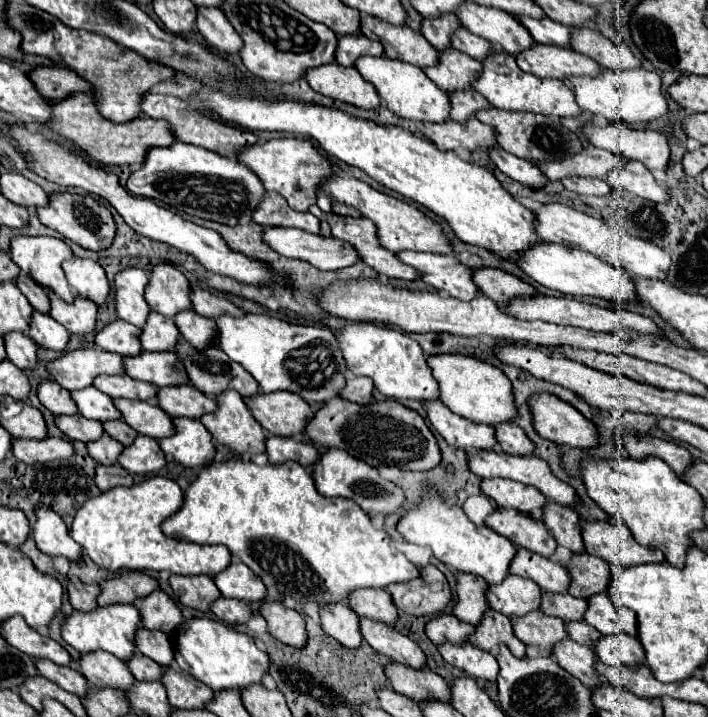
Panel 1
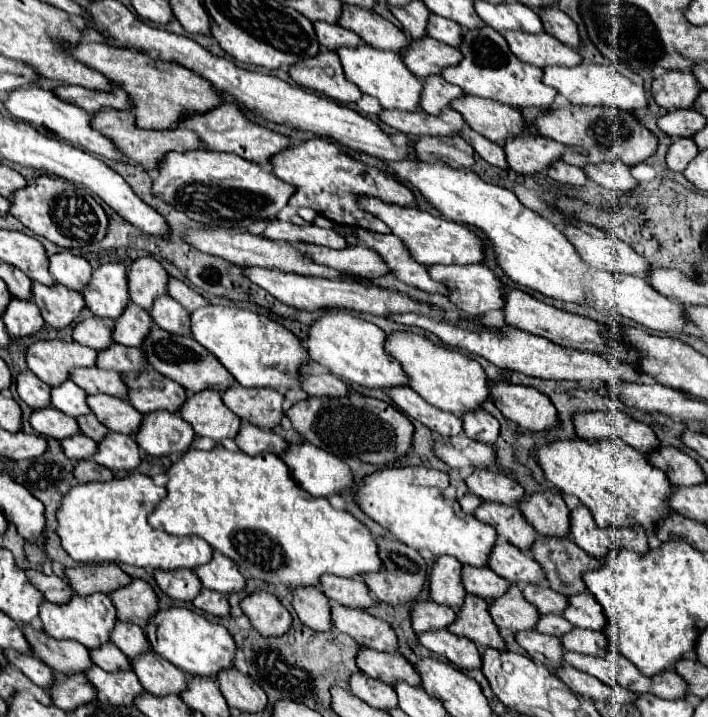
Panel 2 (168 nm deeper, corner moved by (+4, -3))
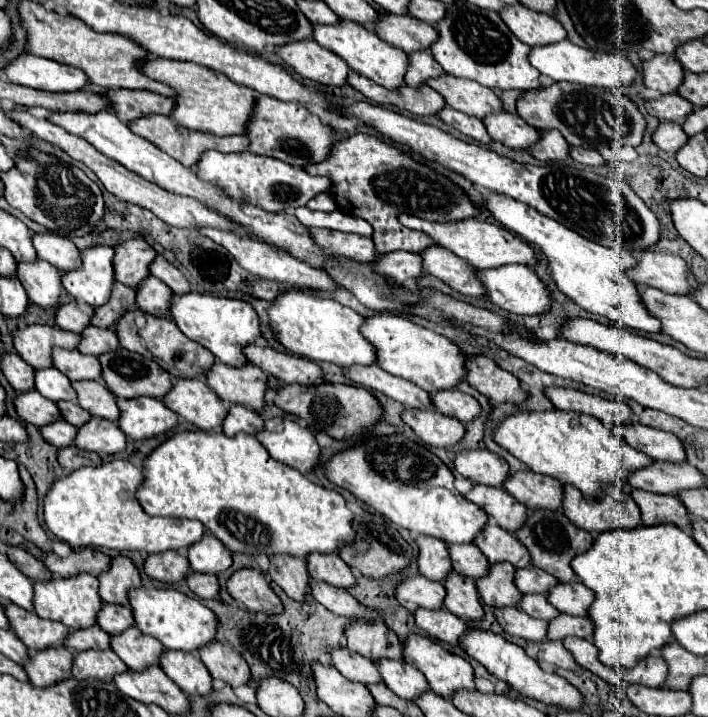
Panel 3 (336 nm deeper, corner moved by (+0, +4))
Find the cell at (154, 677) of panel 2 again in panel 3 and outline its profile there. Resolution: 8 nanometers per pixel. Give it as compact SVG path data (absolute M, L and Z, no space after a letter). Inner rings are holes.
M135 626L127 628L123 634L113 636L111 650L129 666L129 670L143 672L149 666L159 666L159 658L165 652L159 640L153 636L145 636Z

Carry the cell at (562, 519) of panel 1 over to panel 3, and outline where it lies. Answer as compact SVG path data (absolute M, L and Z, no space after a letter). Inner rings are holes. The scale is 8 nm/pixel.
M517 472L505 480L505 490L521 504L533 510L559 510L563 504L563 484L551 476L535 472Z

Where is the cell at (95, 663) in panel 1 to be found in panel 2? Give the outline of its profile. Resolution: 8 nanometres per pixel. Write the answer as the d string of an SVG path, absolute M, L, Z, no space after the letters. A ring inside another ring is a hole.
M33 625L21 627L27 643L31 645L31 651L35 657L39 657L47 667L51 667L57 675L73 675L83 673L93 665L89 657L89 649L81 647L81 643L73 641L57 641L49 637L47 633L35 629Z

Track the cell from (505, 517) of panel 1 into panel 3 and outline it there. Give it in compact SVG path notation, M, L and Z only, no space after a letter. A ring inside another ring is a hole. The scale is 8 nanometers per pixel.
M475 484L465 498L483 508L491 518L497 520L503 530L511 534L515 534L527 520L527 508L503 488Z

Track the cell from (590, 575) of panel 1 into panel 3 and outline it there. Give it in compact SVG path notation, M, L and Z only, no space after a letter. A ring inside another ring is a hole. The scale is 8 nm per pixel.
M535 510L527 518L525 526L521 530L517 530L517 538L529 550L531 560L537 568L557 576L561 582L575 582L577 576L571 568L571 560L577 554L583 554L583 552L591 550L591 546L593 546L593 538L591 538L589 532L577 528L563 512L549 512L549 510Z

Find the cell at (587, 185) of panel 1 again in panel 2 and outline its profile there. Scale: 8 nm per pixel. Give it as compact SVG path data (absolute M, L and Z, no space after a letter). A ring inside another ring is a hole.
M559 159L557 163L551 163L547 175L555 181L569 183L569 185L585 185L587 183L587 177L585 177L583 169L575 167L575 165L569 165L563 159Z

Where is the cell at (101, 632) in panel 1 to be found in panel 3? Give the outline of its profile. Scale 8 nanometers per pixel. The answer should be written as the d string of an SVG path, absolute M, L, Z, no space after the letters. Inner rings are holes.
M79 574L75 578L53 578L49 582L35 582L35 614L45 620L63 622L71 630L83 630L97 626L97 614L103 608L99 596L99 580L91 574Z

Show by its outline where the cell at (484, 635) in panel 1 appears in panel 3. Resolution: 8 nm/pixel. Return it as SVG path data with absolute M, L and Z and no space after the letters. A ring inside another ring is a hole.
M451 572L449 580L445 580L443 586L447 590L445 608L451 614L463 620L481 620L485 616L475 580L469 580L465 576L457 576L455 572Z

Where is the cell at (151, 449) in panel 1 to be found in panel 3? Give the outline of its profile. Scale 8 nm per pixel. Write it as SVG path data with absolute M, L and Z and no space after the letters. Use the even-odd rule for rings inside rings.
M91 418L85 426L81 426L75 446L97 454L119 454L127 448L127 438L115 422L105 418Z

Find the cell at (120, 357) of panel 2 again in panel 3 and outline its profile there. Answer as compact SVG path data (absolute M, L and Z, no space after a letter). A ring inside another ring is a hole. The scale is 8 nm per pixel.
M89 326L83 334L83 340L79 344L79 352L91 354L91 356L101 356L105 352L115 352L121 348L119 338L113 330L101 330L97 326Z

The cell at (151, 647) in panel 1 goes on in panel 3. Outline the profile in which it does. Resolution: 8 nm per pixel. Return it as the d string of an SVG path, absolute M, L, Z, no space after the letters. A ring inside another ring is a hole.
M105 604L101 616L97 616L97 624L111 636L117 636L117 632L125 632L125 628L133 626L133 610L129 606Z

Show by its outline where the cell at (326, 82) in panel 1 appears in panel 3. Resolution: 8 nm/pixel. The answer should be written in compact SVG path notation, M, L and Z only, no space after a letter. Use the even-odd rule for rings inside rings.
M301 40L277 48L281 60L291 66L299 76L325 86L345 86L351 68L337 54L321 48L315 40Z

